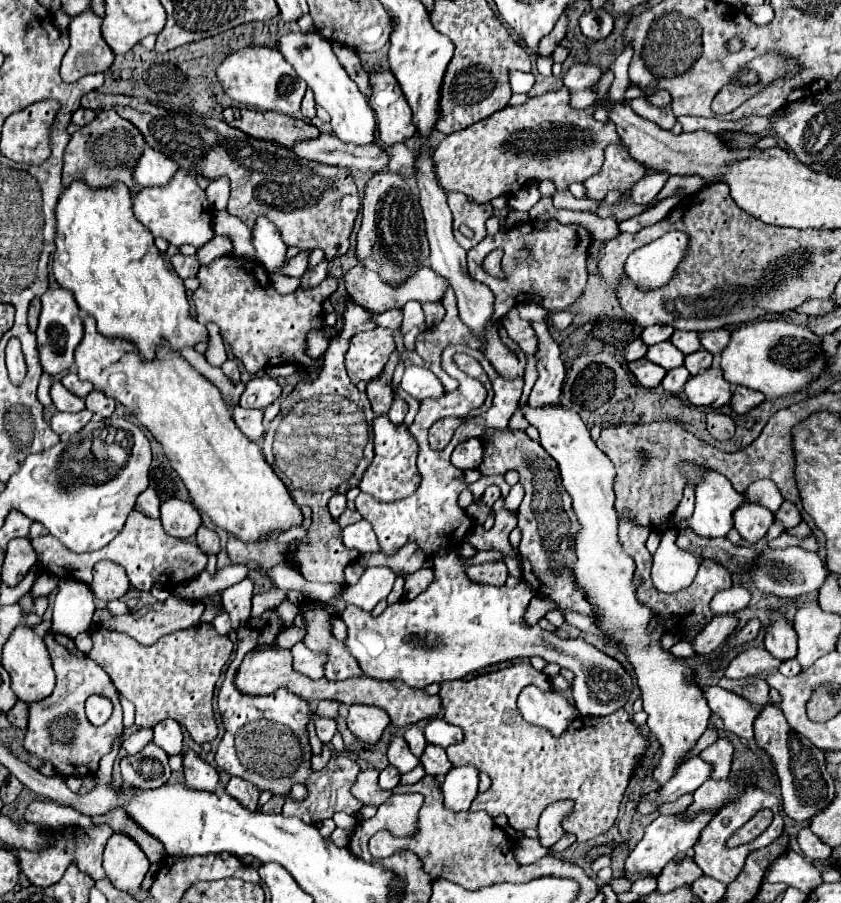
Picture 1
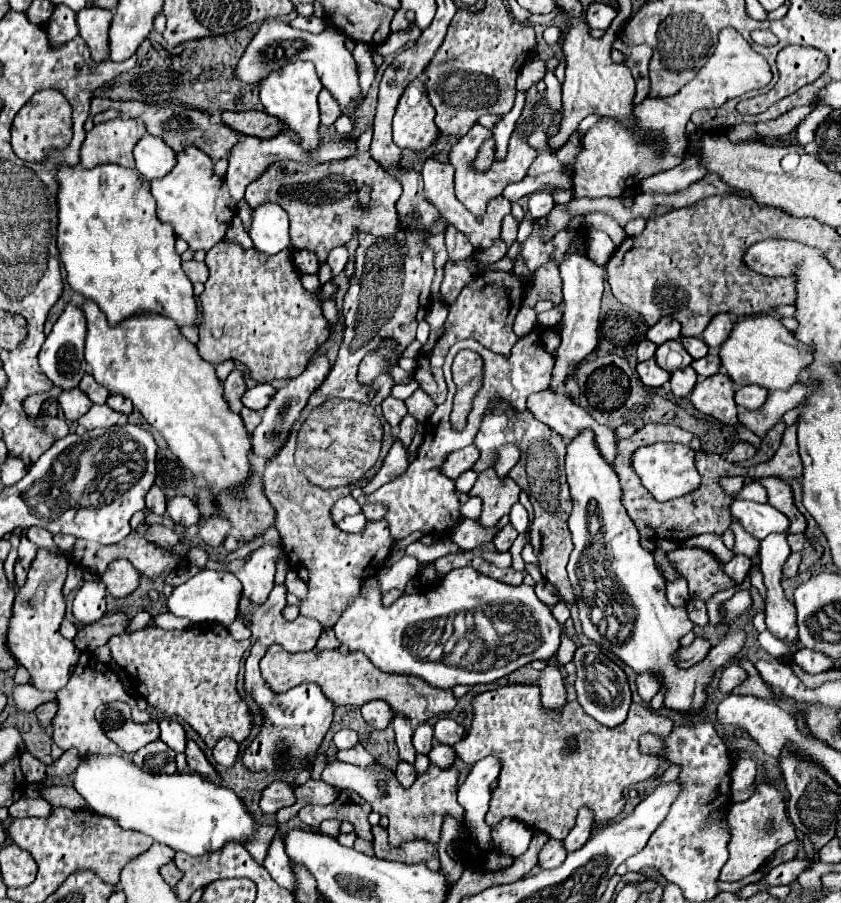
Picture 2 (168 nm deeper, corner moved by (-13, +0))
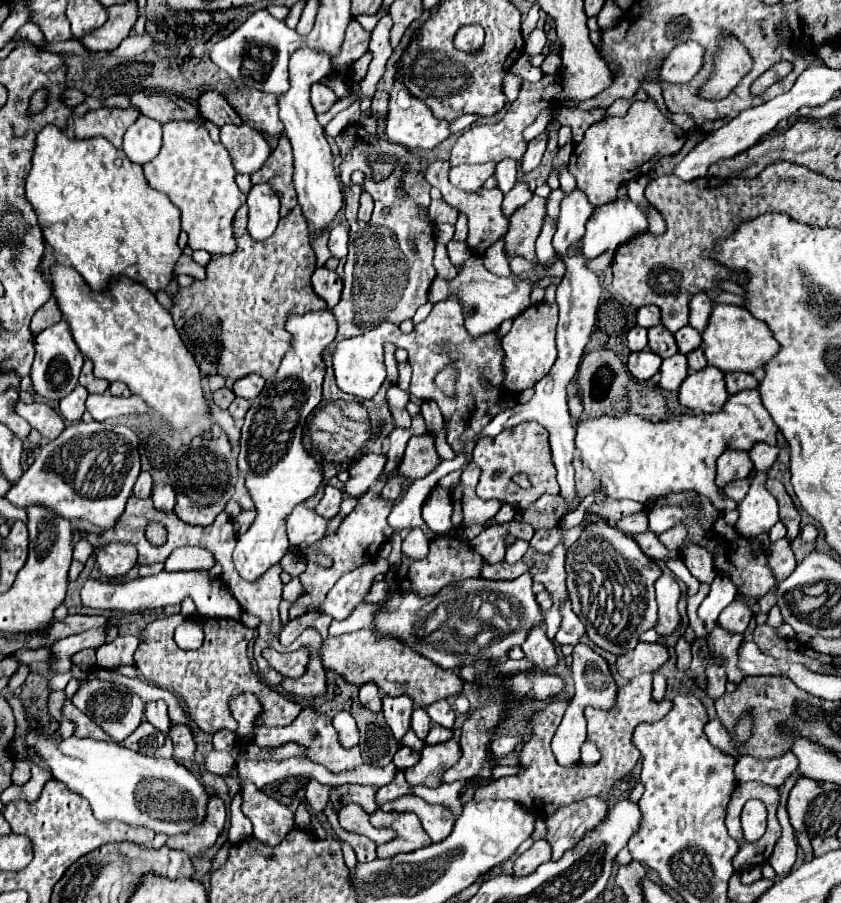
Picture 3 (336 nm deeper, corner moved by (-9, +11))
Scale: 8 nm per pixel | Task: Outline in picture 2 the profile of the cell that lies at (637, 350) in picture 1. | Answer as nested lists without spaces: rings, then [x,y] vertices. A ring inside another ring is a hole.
[[[642,340],[640,344],[638,344],[638,362],[644,362],[644,360],[650,360],[650,358],[654,358],[654,354],[656,354],[656,344],[654,342],[650,342],[650,340]]]

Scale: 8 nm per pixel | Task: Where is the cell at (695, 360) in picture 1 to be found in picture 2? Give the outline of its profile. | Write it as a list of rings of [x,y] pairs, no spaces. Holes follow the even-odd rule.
[[[710,352],[708,356],[704,356],[700,360],[694,360],[690,366],[696,370],[698,376],[704,376],[704,378],[720,372],[720,360],[718,360],[716,352]]]

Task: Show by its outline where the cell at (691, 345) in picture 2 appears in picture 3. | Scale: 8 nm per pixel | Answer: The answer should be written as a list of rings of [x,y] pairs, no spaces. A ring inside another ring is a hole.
[[[690,325],[688,327],[682,327],[676,335],[676,345],[678,345],[678,351],[688,355],[692,349],[698,349],[702,345],[702,337],[696,329],[692,329]]]

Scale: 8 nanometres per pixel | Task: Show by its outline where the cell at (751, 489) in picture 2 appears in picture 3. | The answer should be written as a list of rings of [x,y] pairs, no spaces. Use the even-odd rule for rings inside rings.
[[[738,479],[738,481],[732,481],[732,483],[726,485],[726,495],[728,495],[730,499],[734,499],[736,503],[740,503],[740,501],[746,497],[748,489],[750,489],[748,479]]]

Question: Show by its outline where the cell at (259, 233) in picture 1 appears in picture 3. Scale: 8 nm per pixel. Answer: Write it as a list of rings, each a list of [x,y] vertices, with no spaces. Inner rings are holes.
[[[266,183],[252,185],[248,197],[250,217],[248,217],[248,233],[256,241],[268,239],[278,225],[278,213],[280,213],[280,199]]]

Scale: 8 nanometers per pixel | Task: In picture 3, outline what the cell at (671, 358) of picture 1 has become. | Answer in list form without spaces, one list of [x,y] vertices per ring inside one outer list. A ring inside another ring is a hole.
[[[656,325],[656,327],[650,327],[650,329],[648,329],[648,347],[650,347],[656,355],[660,355],[662,359],[672,357],[674,353],[678,353],[674,335],[672,335],[664,325]]]

